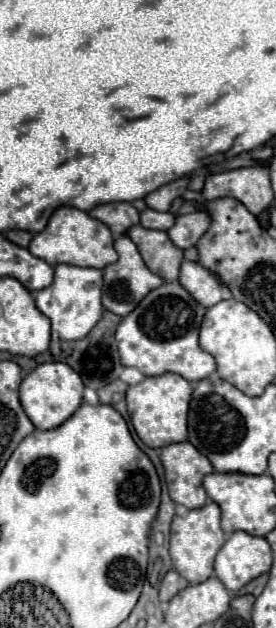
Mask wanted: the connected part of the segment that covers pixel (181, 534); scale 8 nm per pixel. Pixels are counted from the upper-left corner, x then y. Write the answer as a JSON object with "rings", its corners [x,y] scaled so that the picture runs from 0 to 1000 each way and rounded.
{"rings":[[[757,798],[750,804],[685,814],[670,823],[634,820],[620,833],[620,861],[612,861],[612,881],[627,890],[627,903],[641,912],[656,912],[692,932],[714,932],[772,916],[772,893],[786,877],[815,865],[815,849],[801,846],[801,811],[786,801]]]}

